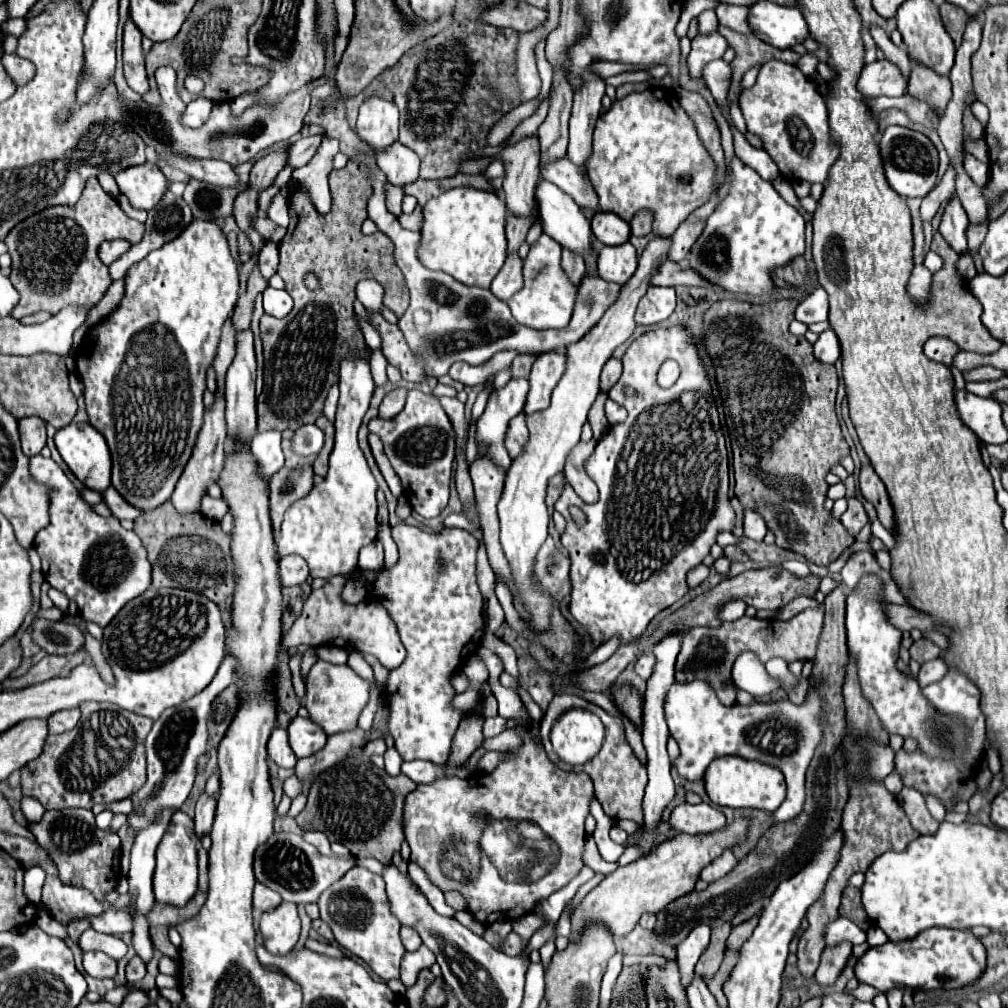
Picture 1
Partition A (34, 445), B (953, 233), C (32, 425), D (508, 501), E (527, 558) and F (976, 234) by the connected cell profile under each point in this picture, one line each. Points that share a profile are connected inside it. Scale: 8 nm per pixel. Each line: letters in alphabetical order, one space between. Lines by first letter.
A C
B
D E
F

